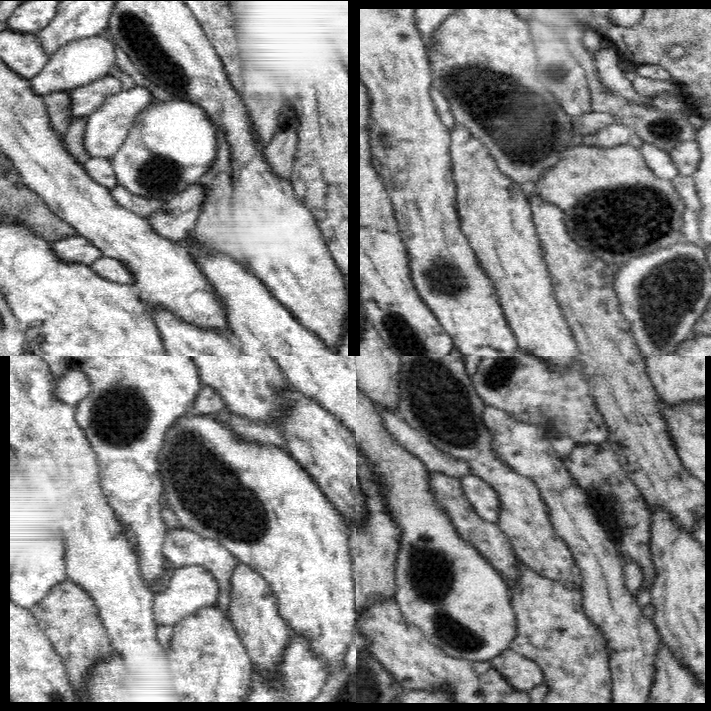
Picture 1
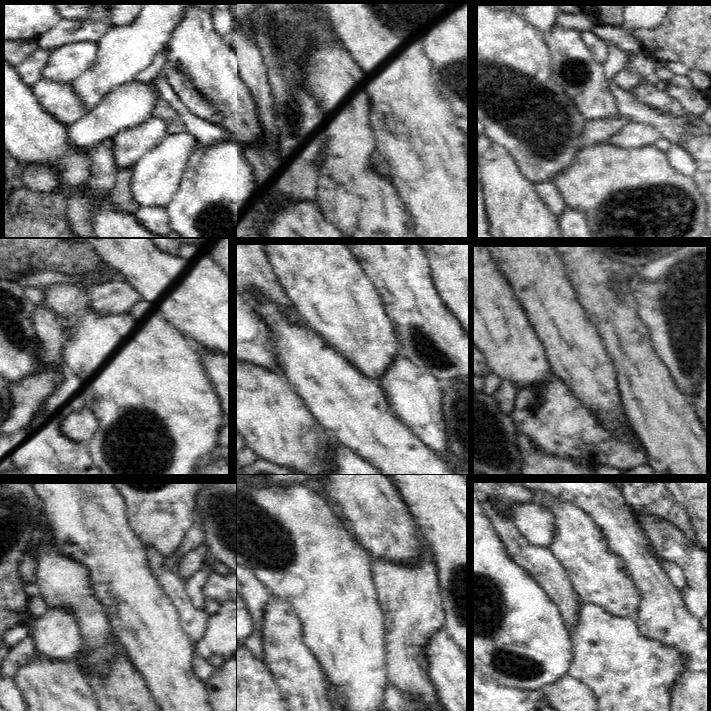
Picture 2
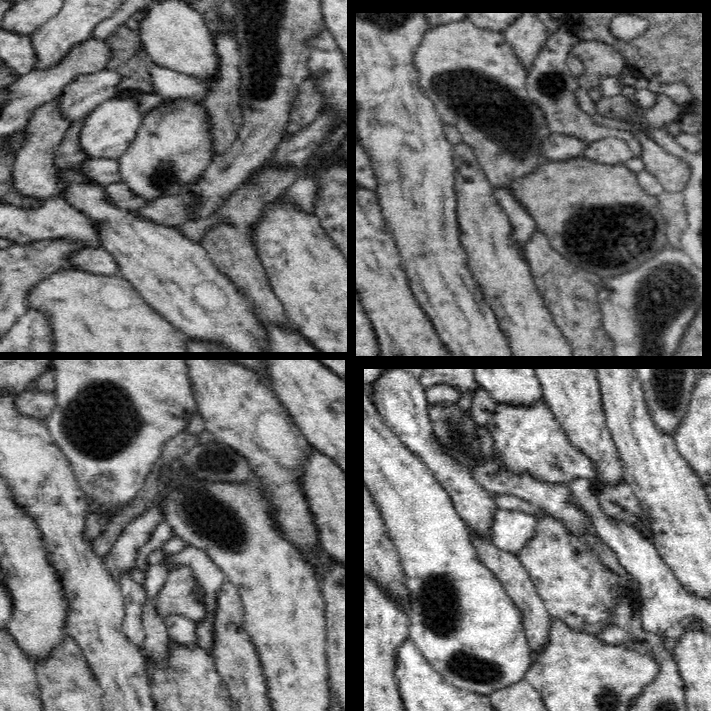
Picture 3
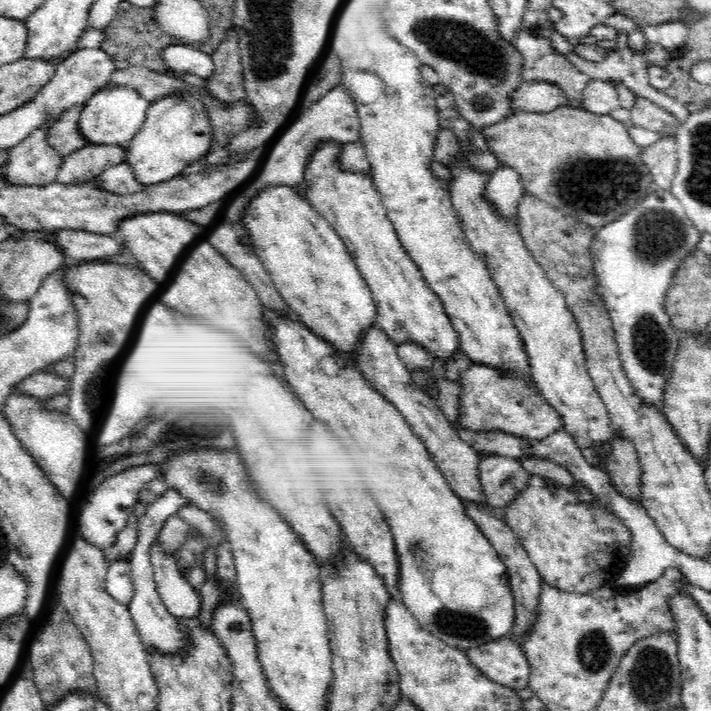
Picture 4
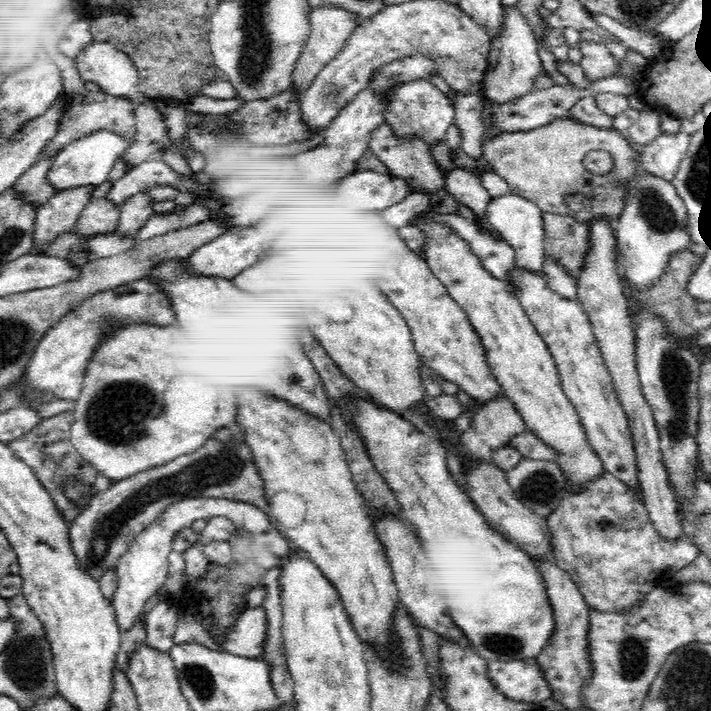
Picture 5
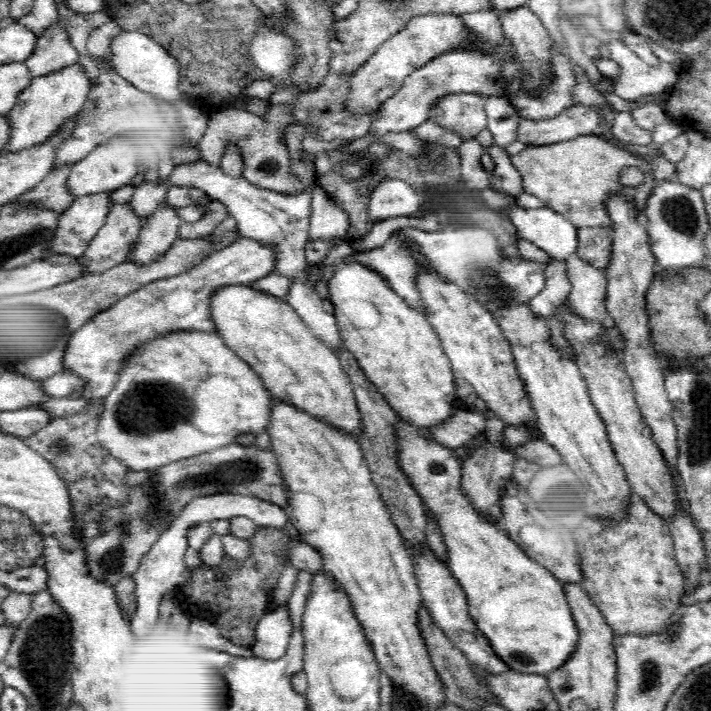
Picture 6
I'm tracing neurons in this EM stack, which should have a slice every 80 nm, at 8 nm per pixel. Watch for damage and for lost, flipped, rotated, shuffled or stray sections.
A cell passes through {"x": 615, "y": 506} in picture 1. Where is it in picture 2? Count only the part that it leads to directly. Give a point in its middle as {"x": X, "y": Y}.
{"x": 645, "y": 490}

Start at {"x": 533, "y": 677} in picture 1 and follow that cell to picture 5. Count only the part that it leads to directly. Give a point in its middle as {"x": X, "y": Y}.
{"x": 520, "y": 681}

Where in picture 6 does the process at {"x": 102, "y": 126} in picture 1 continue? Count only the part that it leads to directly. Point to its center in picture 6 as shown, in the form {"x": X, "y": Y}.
{"x": 112, "y": 167}

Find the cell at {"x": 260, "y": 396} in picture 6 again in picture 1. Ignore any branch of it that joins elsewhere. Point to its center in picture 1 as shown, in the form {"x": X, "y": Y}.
{"x": 98, "y": 337}

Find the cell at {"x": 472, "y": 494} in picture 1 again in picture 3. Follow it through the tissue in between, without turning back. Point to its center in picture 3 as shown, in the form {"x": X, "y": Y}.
{"x": 514, "y": 531}

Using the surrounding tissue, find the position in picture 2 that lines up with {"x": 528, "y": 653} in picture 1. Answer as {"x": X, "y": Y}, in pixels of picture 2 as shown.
{"x": 581, "y": 676}

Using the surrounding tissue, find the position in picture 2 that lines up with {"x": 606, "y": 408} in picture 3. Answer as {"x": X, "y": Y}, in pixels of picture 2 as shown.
{"x": 630, "y": 400}

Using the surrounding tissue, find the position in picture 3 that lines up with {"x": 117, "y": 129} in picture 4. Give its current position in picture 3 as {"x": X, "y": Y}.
{"x": 111, "y": 150}

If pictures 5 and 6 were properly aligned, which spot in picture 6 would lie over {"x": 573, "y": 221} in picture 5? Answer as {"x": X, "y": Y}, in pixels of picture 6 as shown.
{"x": 603, "y": 233}

